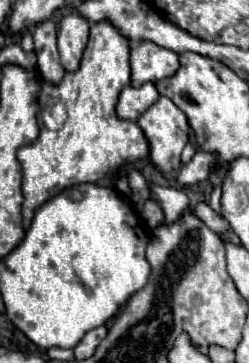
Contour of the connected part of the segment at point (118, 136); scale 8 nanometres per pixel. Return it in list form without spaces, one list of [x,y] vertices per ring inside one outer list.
[[[109,20],[91,26],[91,36],[77,72],[67,72],[57,86],[41,80],[41,106],[51,100],[61,100],[67,108],[67,120],[59,130],[47,130],[41,126],[37,140],[19,148],[17,152],[17,158],[23,166],[25,230],[31,226],[33,212],[43,202],[63,192],[67,186],[99,182],[111,172],[117,172],[123,164],[145,158],[149,154],[149,142],[137,122],[121,120],[115,114],[117,96],[129,82],[129,38],[125,38]]]

